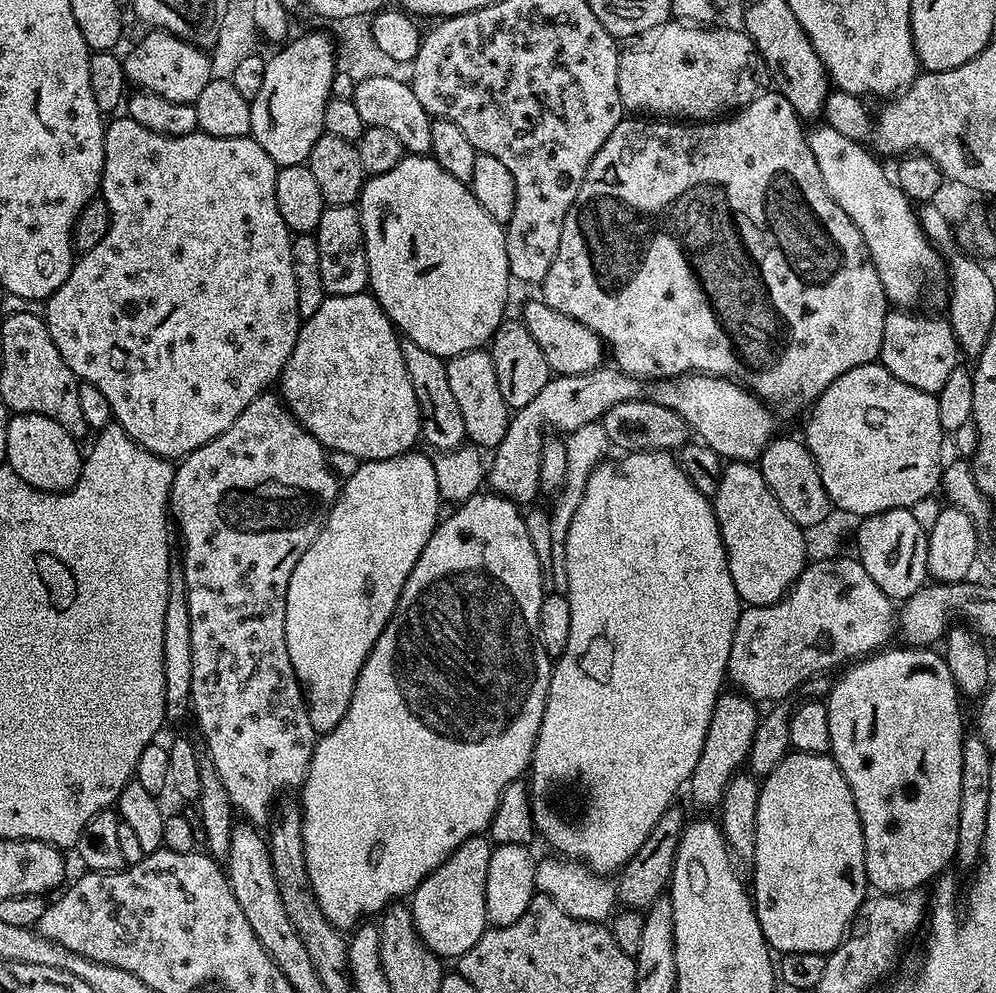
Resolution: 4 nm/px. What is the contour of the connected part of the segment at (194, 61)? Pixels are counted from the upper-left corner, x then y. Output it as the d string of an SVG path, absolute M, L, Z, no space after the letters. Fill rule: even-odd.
M148 30L145 33L128 53L123 53L125 81L136 84L132 86L137 89L170 98L170 102L195 104L198 94L213 80L209 53L168 32Z

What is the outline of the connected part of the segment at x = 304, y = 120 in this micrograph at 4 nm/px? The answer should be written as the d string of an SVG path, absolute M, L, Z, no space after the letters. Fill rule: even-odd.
M308 32L305 36L289 39L283 46L277 47L273 56L267 57L266 75L262 78L262 90L250 102L253 109L250 114L252 139L270 154L270 158L280 168L291 164L303 164L307 161L310 150L314 150L314 142L325 135L324 115L328 101L332 99L332 83L338 70L338 48L328 36L320 32Z

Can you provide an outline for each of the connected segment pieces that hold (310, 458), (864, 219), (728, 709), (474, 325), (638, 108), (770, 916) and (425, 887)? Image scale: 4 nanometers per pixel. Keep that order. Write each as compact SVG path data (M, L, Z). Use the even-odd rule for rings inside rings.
M275 391L264 392L238 418L234 418L234 426L218 438L198 446L190 455L183 457L175 465L172 473L172 487L168 489L168 507L171 519L180 527L180 540L184 543L184 577L186 578L186 594L190 606L190 646L194 658L194 674L192 675L192 699L190 712L196 715L196 724L200 727L202 742L208 748L208 756L214 762L214 770L218 770L218 778L222 778L222 786L226 786L226 794L230 798L233 809L245 812L253 825L267 825L270 813L274 808L274 798L285 790L299 789L308 777L308 767L316 749L318 734L314 726L310 726L308 705L304 703L304 690L294 674L294 666L290 662L290 654L286 650L286 590L290 586L290 574L294 574L294 566L298 566L298 558L306 554L310 542L318 538L330 510L340 494L341 485L336 484L336 476L328 465L329 453L324 445L318 442L304 429L283 400Z
M826 122L817 123L813 128L816 129L807 133L808 145L818 162L822 182L830 198L834 198L834 202L846 210L850 222L858 226L878 270L882 290L888 295L889 305L900 310L919 310L924 314L947 309L949 265L942 252L929 243L913 201L889 173L888 176L884 173L883 166L875 160L877 157L871 151L868 153L861 141L838 134L838 130Z
M736 690L721 691L716 699L710 730L706 730L706 742L702 742L702 754L698 754L698 766L694 766L690 781L692 800L698 807L715 809L726 794L730 778L747 765L750 746L762 715L761 709L756 708L759 708L757 701Z
M408 154L402 162L398 162L398 166L394 166L394 170L386 170L386 174L368 176L364 182L364 189L360 191L358 207L368 263L368 288L390 318L390 322L396 327L397 333L404 340L413 340L418 346L422 346L422 350L430 350L430 354L441 358L451 358L458 354L466 354L475 348L484 348L491 341L498 326L504 323L506 319L504 311L510 305L510 299L507 296L507 284L510 277L506 262L505 225L494 222L494 218L490 218L486 210L482 210L478 198L474 198L471 187L465 181L454 178L454 174L446 174L446 170L442 170L442 166L438 166L438 162L432 159L431 155Z
M669 22L635 37L621 51L618 62L618 94L625 109L652 118L712 122L761 96L770 77L754 42L739 27L716 27Z
M795 750L789 751L788 755L784 757L782 762L778 762L778 766L774 766L774 770L769 776L763 777L760 786L760 797L758 798L758 830L756 831L756 849L754 850L754 858L750 862L750 868L752 868L752 884L750 880L750 888L754 893L754 903L756 906L756 917L760 923L760 929L762 934L766 938L769 949L773 953L783 954L786 952L822 952L830 954L835 948L839 948L846 939L846 933L852 923L856 913L860 911L860 908L864 905L866 897L870 892L870 885L866 878L866 862L864 861L864 835L862 834L862 822L858 818L858 810L854 806L854 798L850 794L850 786L846 782L846 778L842 774L842 770L837 766L835 760L828 754L810 754L809 752L797 752Z
M483 835L471 836L438 870L418 885L410 897L414 926L434 955L465 956L489 927L486 914L486 874L490 870L493 845Z

